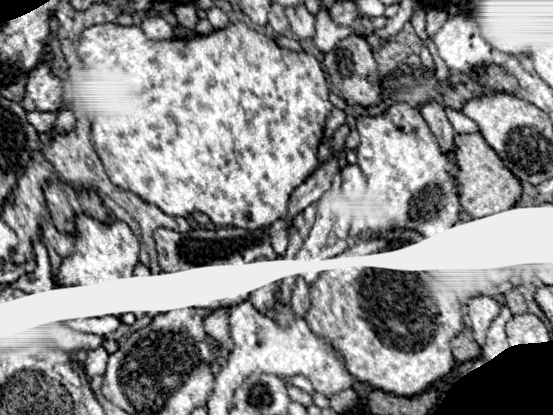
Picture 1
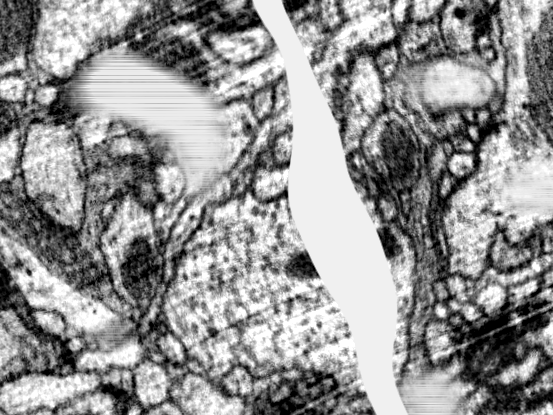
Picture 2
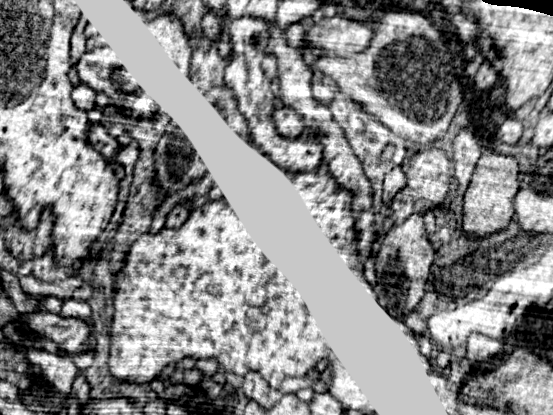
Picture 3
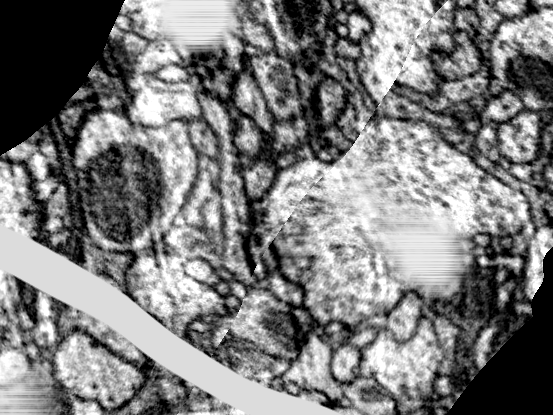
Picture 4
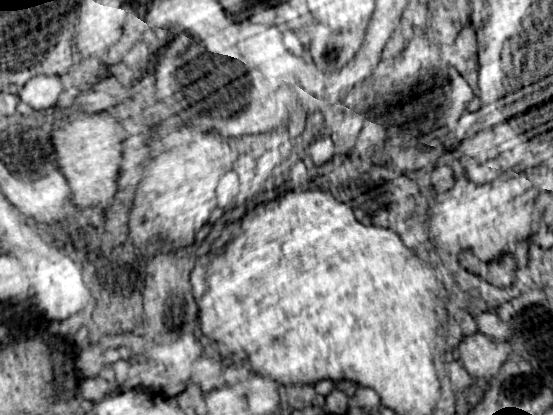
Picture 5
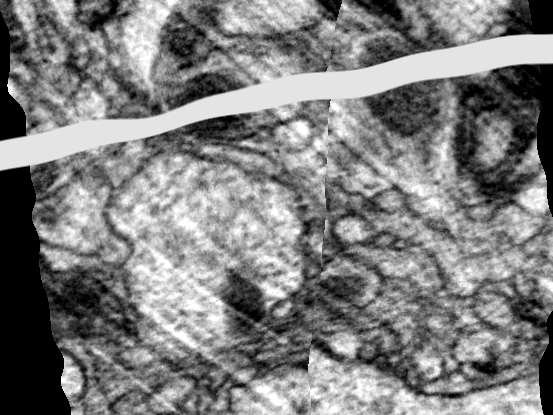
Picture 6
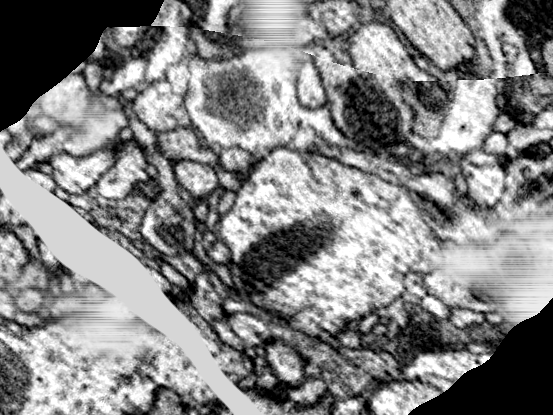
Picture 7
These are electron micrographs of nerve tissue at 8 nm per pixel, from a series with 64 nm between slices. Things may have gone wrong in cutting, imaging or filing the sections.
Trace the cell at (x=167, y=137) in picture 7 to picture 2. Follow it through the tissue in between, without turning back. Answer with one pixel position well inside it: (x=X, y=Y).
(x=262, y=103)

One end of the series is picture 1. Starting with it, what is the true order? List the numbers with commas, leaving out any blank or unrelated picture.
1, 5, 4, 3, 2, 6, 7

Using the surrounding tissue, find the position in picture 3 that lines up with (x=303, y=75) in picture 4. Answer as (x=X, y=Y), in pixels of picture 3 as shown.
(x=165, y=146)

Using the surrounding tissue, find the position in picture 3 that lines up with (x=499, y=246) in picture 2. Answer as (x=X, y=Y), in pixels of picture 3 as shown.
(x=39, y=231)

